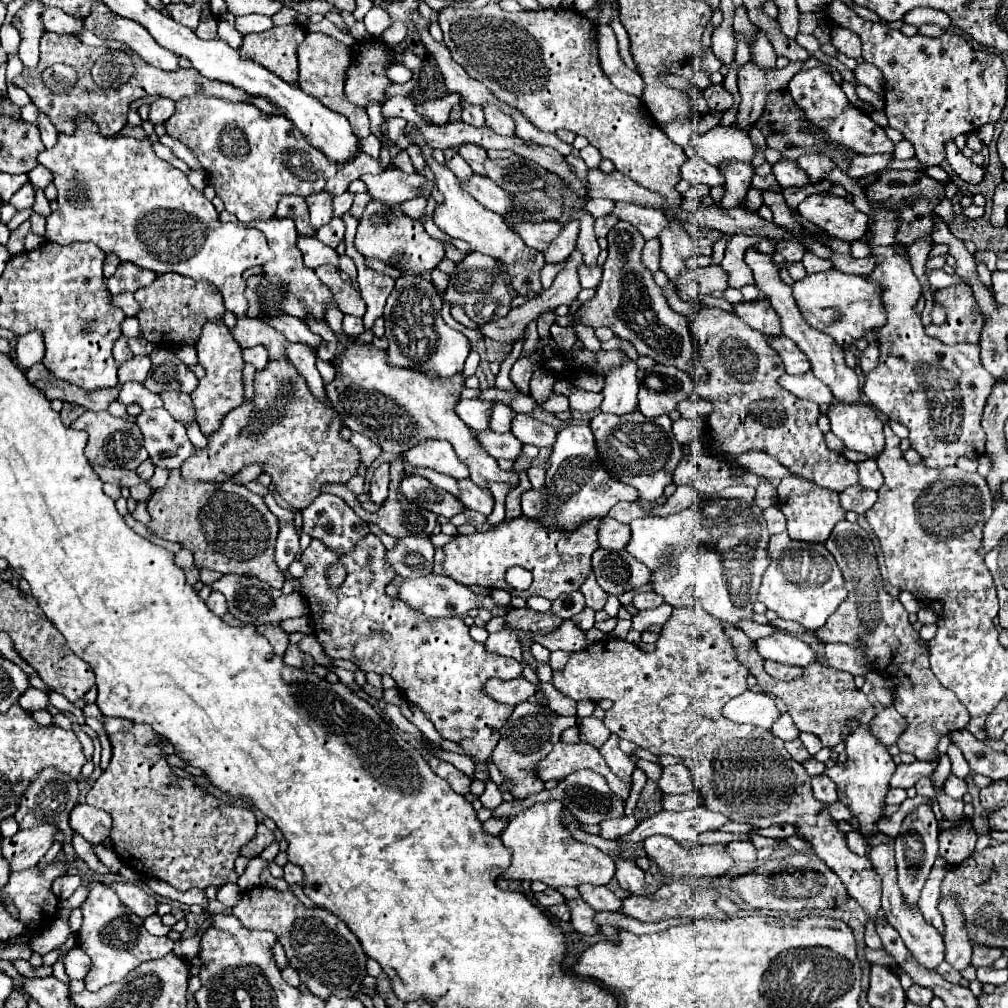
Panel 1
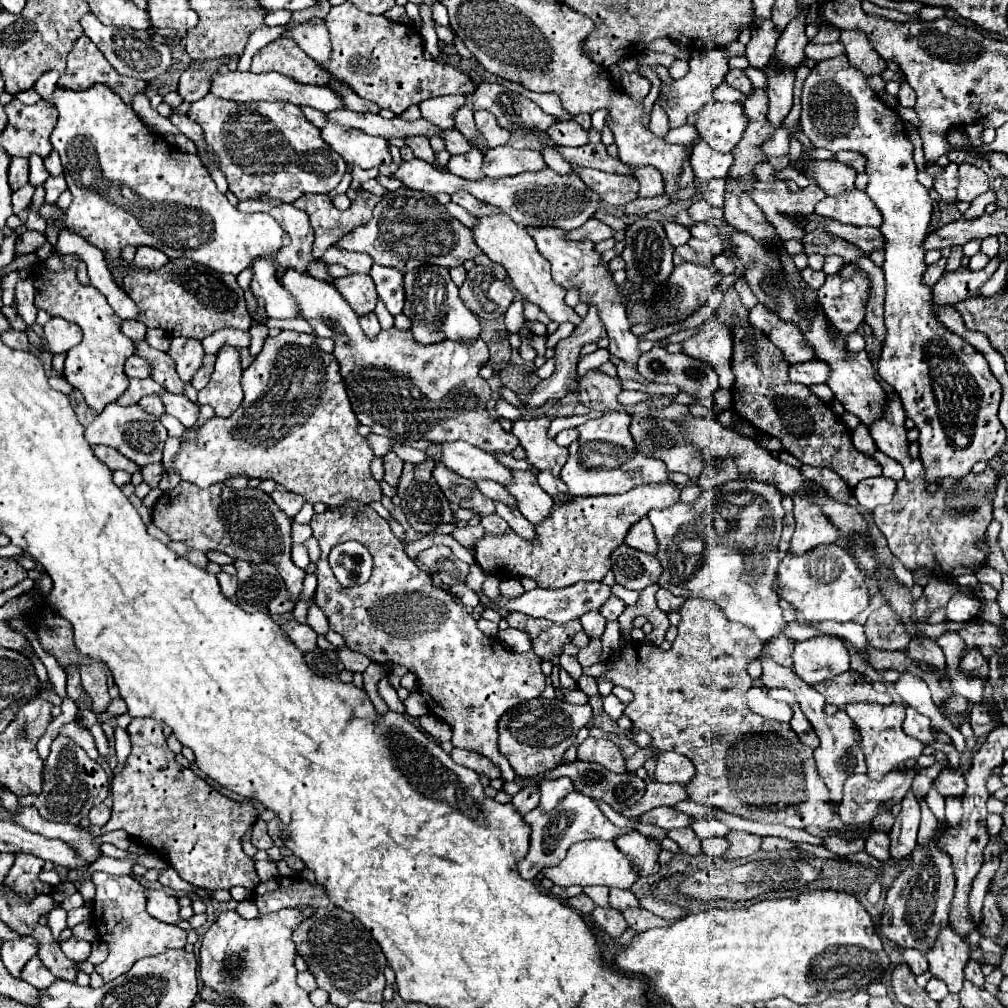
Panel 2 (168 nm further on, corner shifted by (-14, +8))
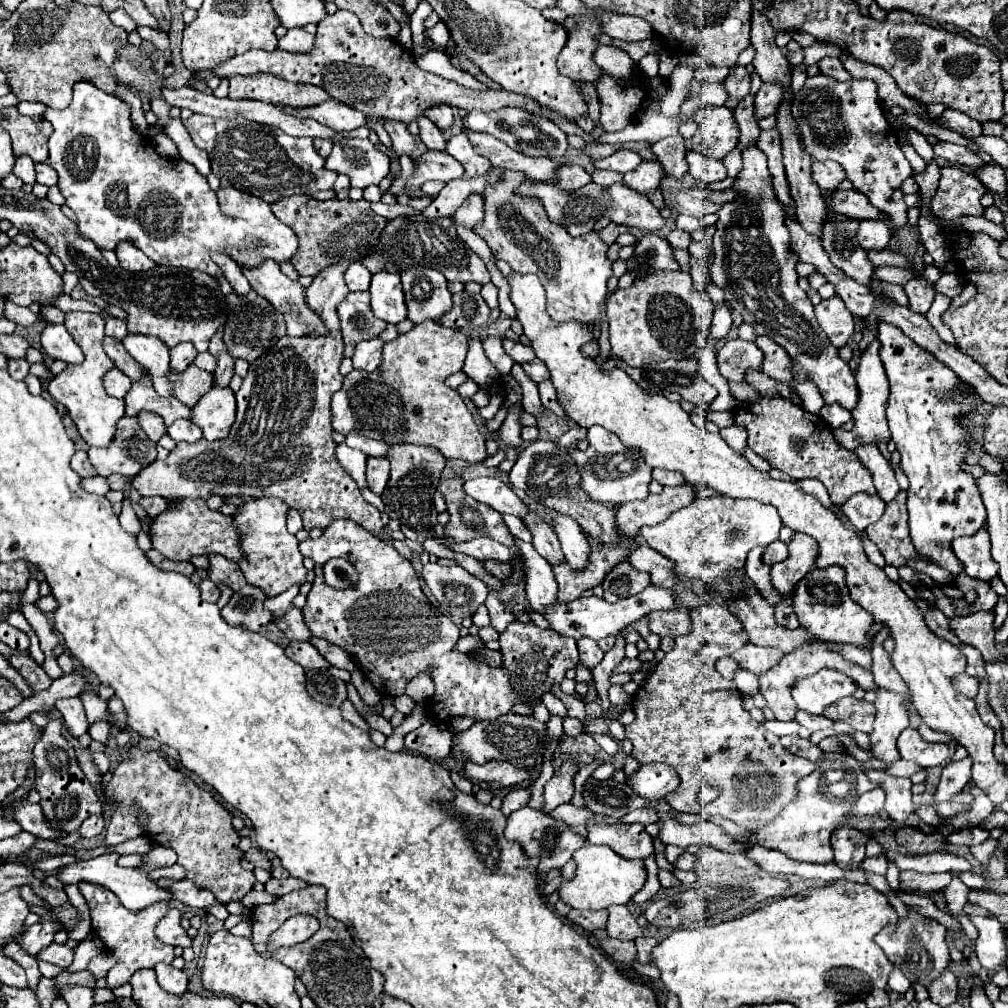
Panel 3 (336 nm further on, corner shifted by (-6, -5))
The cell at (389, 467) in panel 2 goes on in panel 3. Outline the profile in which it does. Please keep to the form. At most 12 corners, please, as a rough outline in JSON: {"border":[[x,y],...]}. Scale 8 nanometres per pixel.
{"border":[[367,459],[367,485],[381,495],[389,481],[387,459]]}

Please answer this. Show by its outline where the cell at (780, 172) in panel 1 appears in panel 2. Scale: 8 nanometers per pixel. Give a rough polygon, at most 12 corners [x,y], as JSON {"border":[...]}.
{"border":[[835,160],[805,174],[829,196],[855,190],[855,170]]}

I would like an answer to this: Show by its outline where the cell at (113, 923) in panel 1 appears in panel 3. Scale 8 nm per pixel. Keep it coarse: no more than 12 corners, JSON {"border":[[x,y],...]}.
{"border":[[81,883],[93,931],[117,959],[107,989],[175,959],[153,927],[167,903],[129,911],[105,887]]}

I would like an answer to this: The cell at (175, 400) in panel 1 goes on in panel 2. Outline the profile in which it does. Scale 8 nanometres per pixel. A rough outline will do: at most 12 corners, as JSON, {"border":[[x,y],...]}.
{"border":[[135,342],[135,352],[151,364],[151,378],[173,394],[183,380],[171,356]]}

